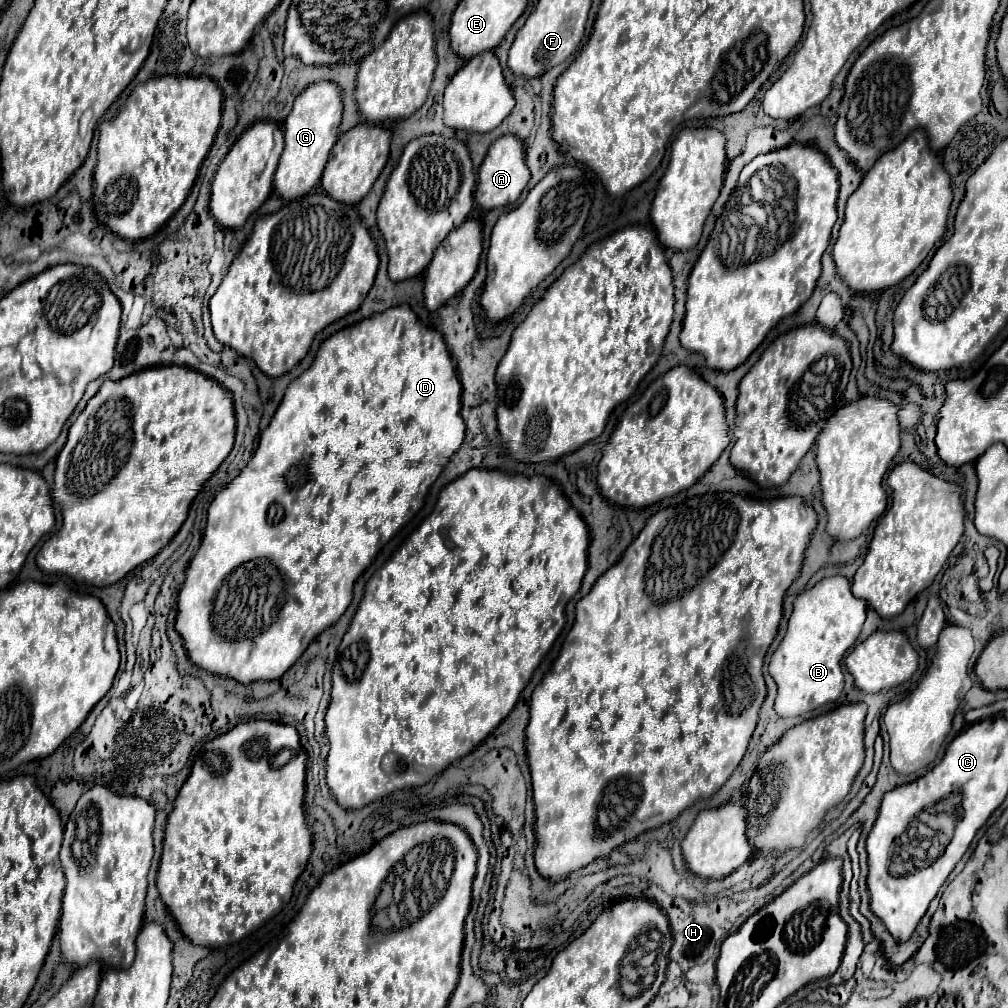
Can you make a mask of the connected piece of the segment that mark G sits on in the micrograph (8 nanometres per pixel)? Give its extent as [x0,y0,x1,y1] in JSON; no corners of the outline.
[275,80,343,200]

